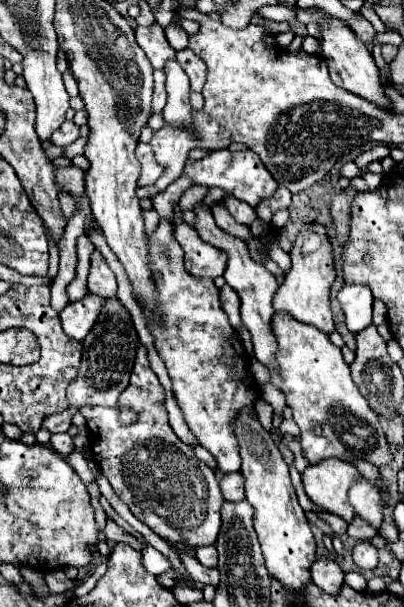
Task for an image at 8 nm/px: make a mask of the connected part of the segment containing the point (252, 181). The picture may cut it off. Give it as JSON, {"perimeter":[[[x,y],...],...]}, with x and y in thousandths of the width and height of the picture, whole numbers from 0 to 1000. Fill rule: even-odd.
{"perimeter":[[[545,245],[545,249],[525,249],[510,259],[475,265],[465,262],[455,278],[450,278],[450,292],[470,292],[480,305],[510,305],[515,311],[525,308],[545,308],[559,318],[579,321],[584,328],[614,334],[614,338],[639,338],[649,328],[668,325],[688,301],[678,301],[673,288],[658,282],[658,275],[649,275],[649,265],[639,262],[639,255],[629,255],[629,249],[599,249],[599,252],[569,252],[564,245]]]}

